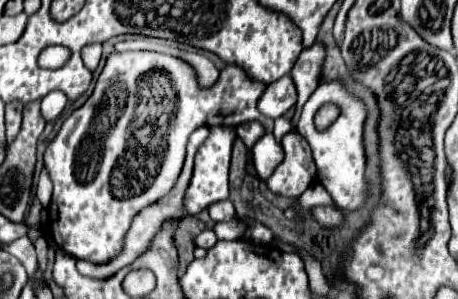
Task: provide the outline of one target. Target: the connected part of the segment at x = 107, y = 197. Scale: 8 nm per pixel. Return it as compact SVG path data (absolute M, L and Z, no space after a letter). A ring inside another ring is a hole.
M113 51L107 57L101 75L97 77L97 85L91 97L65 119L59 133L45 151L45 165L55 187L53 201L49 205L49 225L57 247L75 259L85 259L95 265L115 259L123 251L123 239L131 227L135 213L147 205L153 205L175 187L185 161L187 139L193 129L201 125L237 127L247 121L261 121L267 127L267 133L257 141L253 151L257 173L259 177L267 179L283 161L283 149L273 137L273 121L265 119L257 111L257 101L265 87L265 83L249 79L237 65L227 65L211 89L199 89L195 71L181 59L153 51ZM119 81L127 89L127 99L121 109L119 97L111 95L111 87Z

